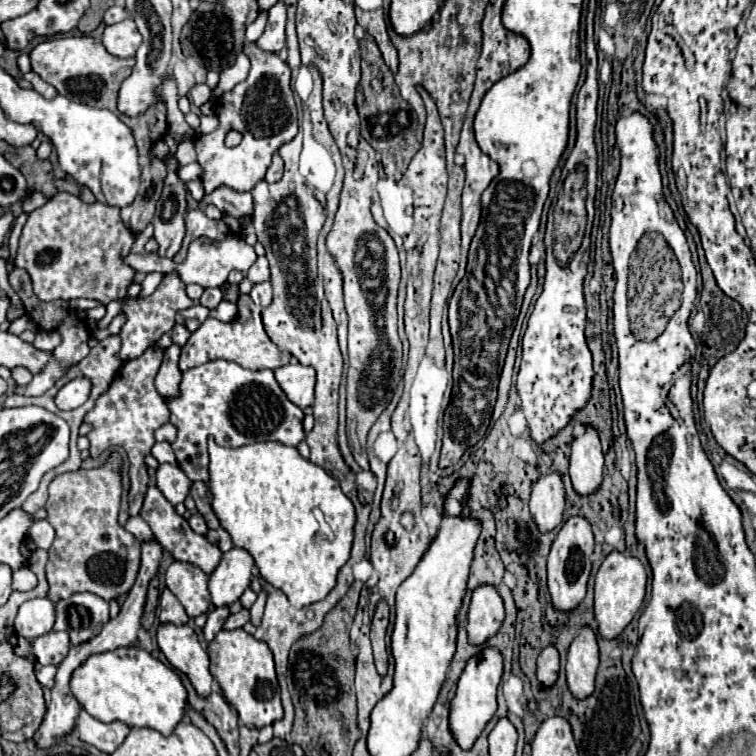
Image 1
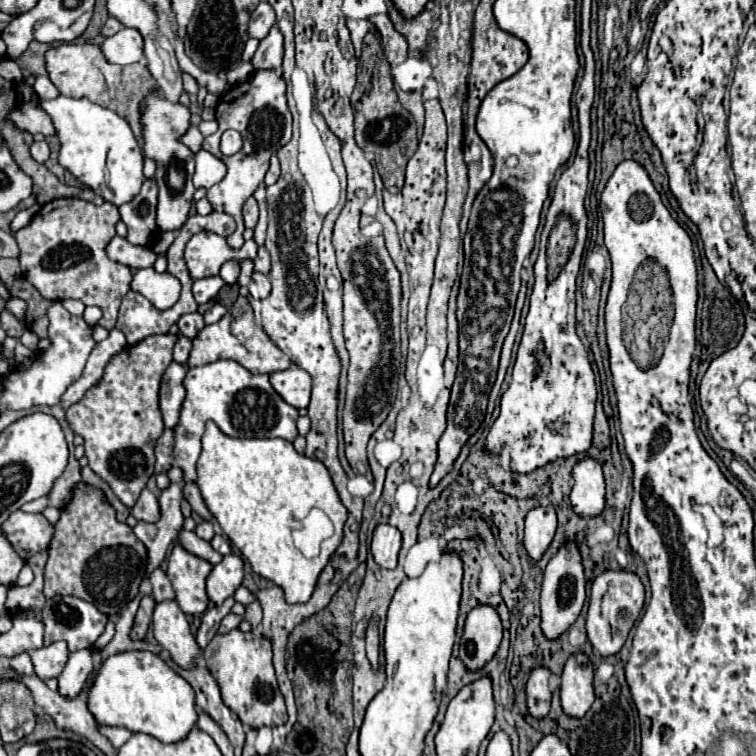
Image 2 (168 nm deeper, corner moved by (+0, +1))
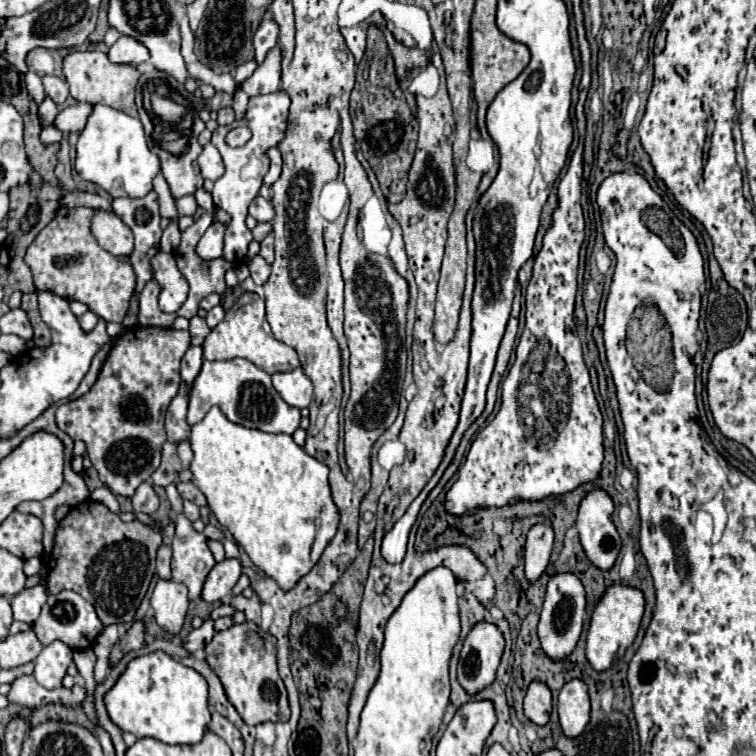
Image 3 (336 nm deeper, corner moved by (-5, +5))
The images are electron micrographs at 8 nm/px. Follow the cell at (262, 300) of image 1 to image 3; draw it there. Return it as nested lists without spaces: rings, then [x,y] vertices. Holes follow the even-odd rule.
[[[256,256],[252,260],[252,264],[250,264],[250,276],[252,276],[254,284],[258,284],[258,286],[262,286],[262,284],[268,282],[268,278],[270,278],[270,266],[266,264],[266,260],[262,256]]]

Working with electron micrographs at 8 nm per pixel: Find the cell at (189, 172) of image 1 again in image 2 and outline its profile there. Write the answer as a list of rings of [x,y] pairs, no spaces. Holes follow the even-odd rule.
[[[199,150],[195,154],[195,176],[193,176],[195,188],[201,188],[201,186],[211,188],[213,184],[221,182],[225,174],[227,174],[227,166],[211,152]]]

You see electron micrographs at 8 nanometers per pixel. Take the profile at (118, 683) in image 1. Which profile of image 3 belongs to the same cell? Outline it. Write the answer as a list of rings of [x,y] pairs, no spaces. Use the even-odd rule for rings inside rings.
[[[162,650],[130,660],[116,684],[106,692],[104,704],[110,720],[120,730],[132,732],[138,738],[150,736],[166,744],[200,742],[210,720],[206,680]]]

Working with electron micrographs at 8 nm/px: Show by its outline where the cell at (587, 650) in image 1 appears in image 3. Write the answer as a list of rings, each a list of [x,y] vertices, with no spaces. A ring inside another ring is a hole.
[[[572,678],[558,694],[558,716],[566,736],[578,736],[584,732],[590,720],[590,696],[582,678]]]

